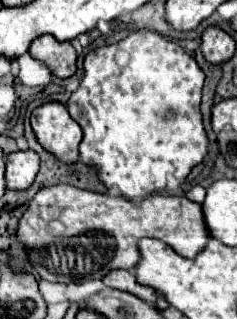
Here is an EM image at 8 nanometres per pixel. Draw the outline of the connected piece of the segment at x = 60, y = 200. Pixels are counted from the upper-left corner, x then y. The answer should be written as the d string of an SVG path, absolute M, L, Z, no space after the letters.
M56 184L50 188L42 188L32 198L28 210L20 218L18 238L26 244L30 260L42 280L62 282L62 278L68 276L74 282L84 282L92 278L102 280L108 268L110 270L136 268L136 264L140 262L138 240L142 238L158 238L168 246L172 246L180 256L194 258L198 252L202 252L202 248L210 242L212 236L202 216L202 204L192 202L186 196L148 196L136 204L124 196L108 196L100 192L88 192L70 184Z

